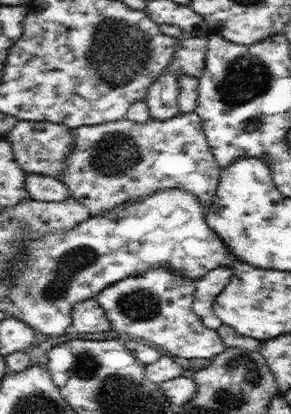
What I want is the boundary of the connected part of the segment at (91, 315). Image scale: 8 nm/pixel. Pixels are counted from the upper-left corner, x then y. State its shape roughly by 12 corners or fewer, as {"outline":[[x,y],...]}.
{"outline":[[95,297],[73,306],[71,333],[80,337],[111,330]]}

